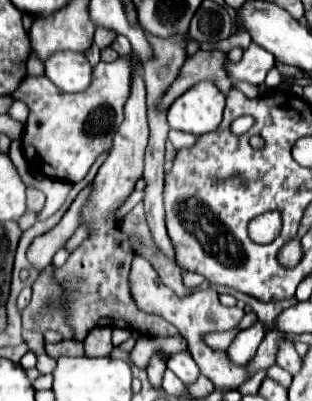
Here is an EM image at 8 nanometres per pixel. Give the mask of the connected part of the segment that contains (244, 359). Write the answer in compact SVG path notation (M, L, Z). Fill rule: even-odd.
M255 322L247 330L241 330L235 336L235 340L231 342L231 346L227 348L227 356L229 356L231 364L245 366L255 356L255 350L257 350L259 342L265 338L267 330L269 328L263 322Z

